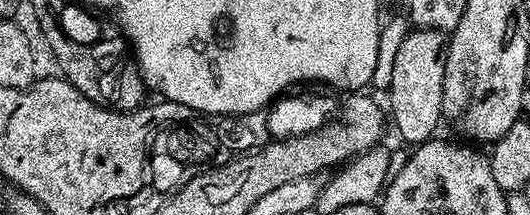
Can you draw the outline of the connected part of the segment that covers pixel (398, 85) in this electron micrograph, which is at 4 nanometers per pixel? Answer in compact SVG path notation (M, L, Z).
M415 29L413 32L407 33L404 44L400 44L400 52L396 52L396 60L392 64L392 80L388 87L388 93L390 93L390 110L388 106L388 114L392 119L392 126L398 129L398 134L404 141L410 142L409 144L421 144L423 142L429 142L431 138L435 137L436 131L434 130L438 126L438 121L443 121L444 115L442 112L442 97L444 96L444 72L446 71L446 46L444 45L443 37L432 30L420 30Z

